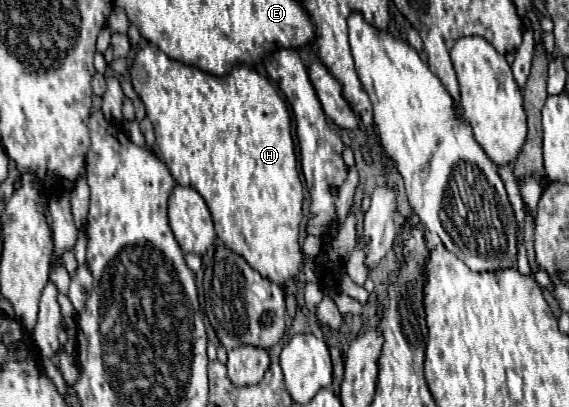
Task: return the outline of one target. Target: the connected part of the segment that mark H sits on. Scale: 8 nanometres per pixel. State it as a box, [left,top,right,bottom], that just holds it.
[130,44,318,284]

